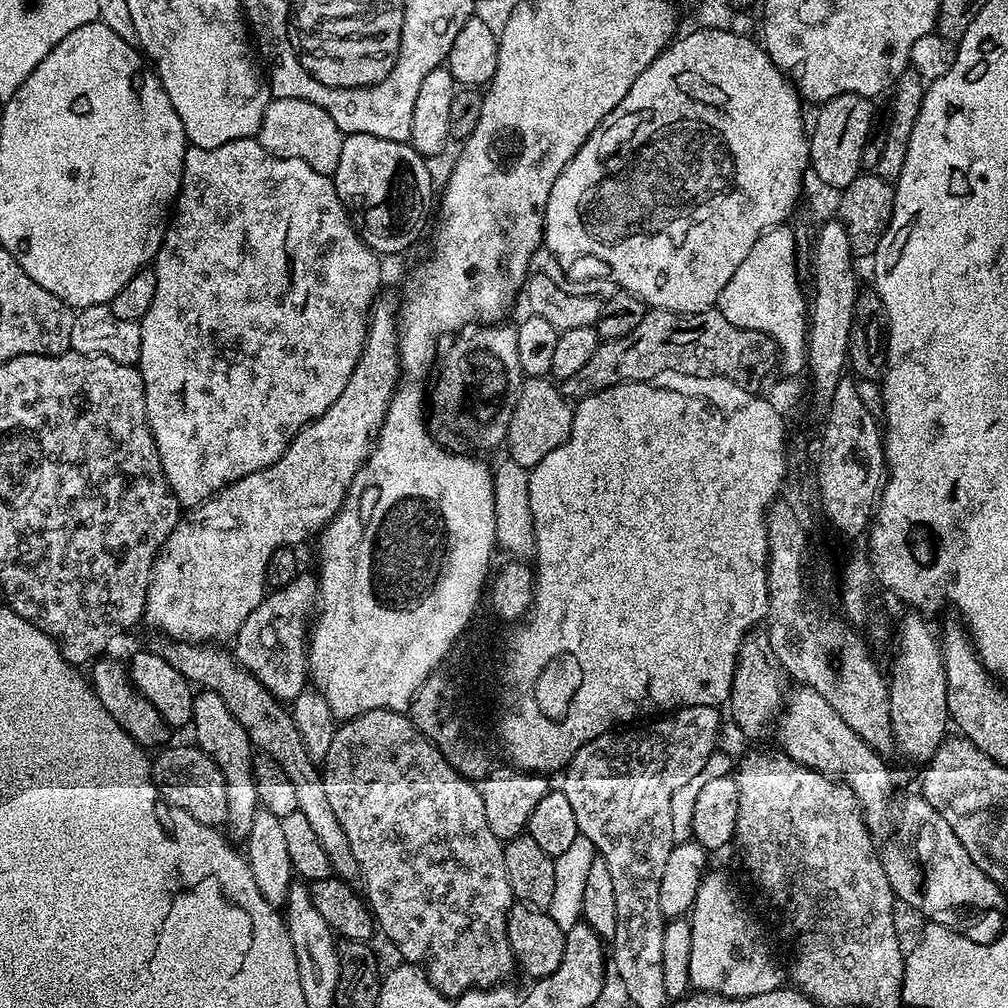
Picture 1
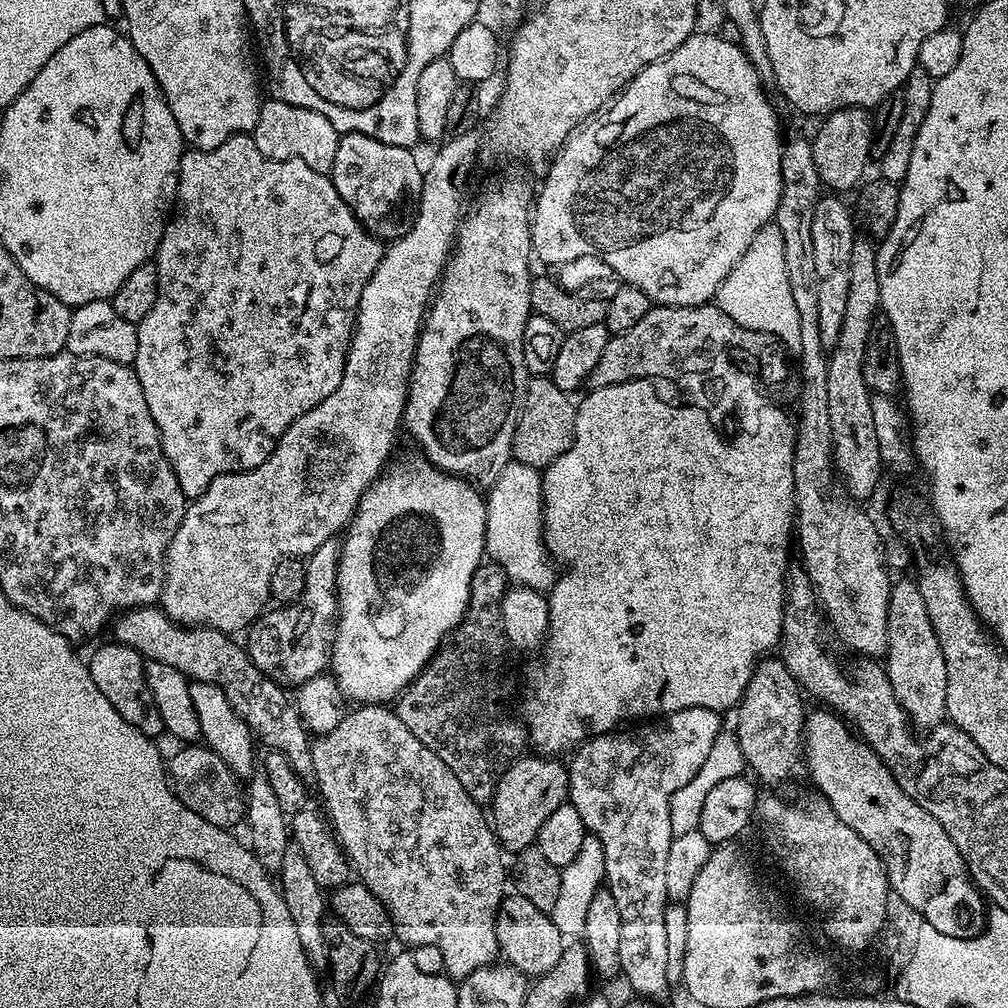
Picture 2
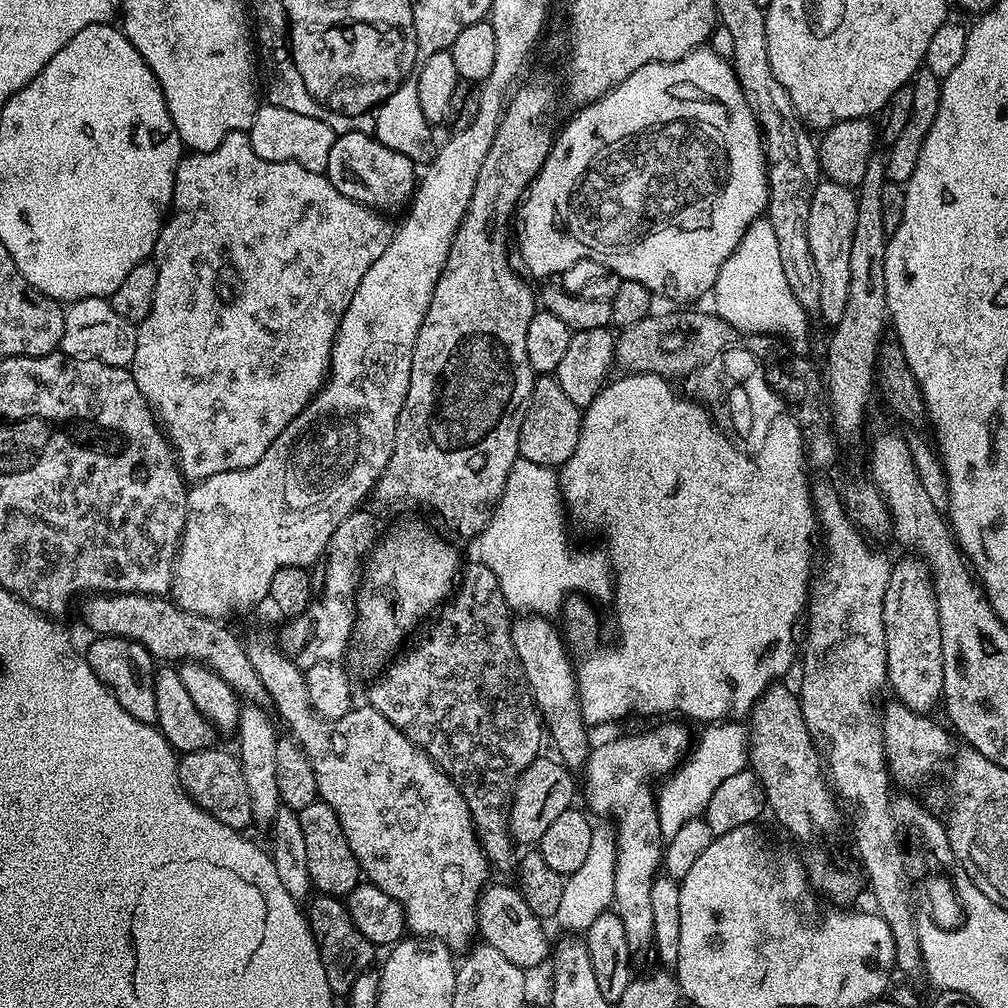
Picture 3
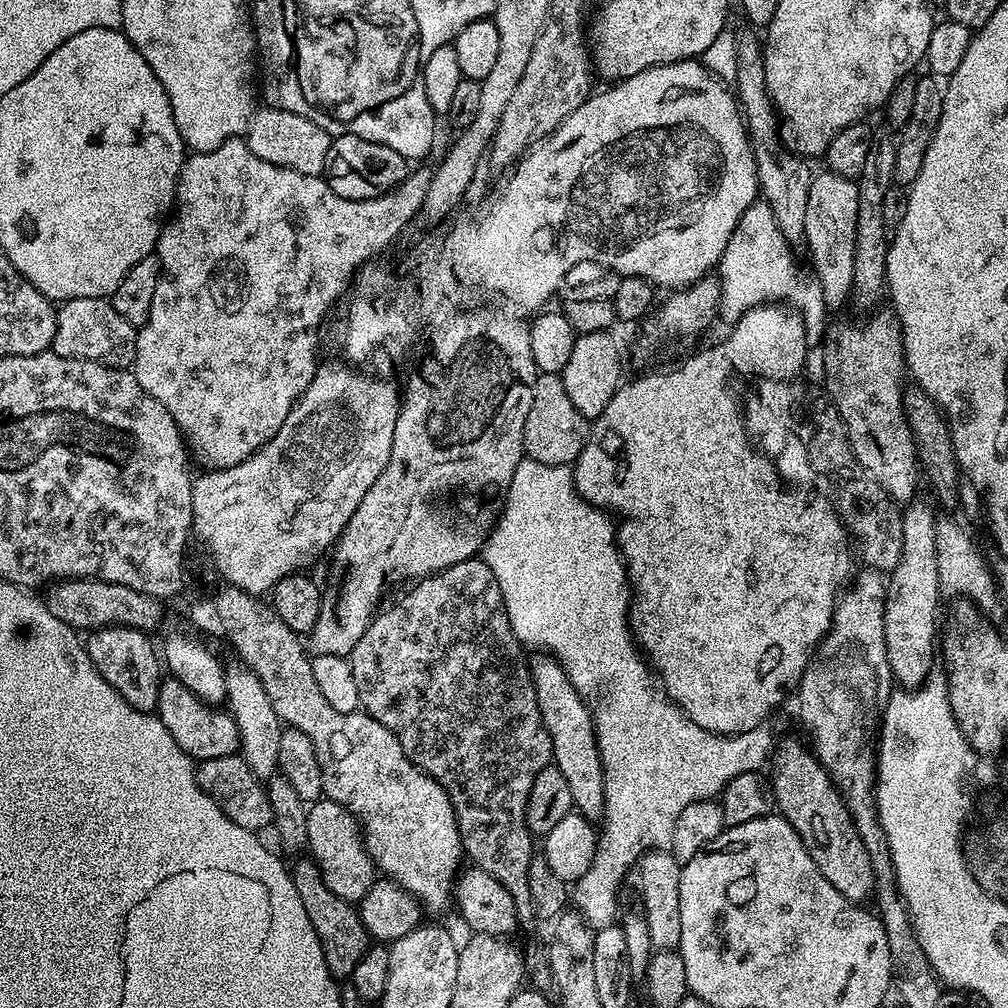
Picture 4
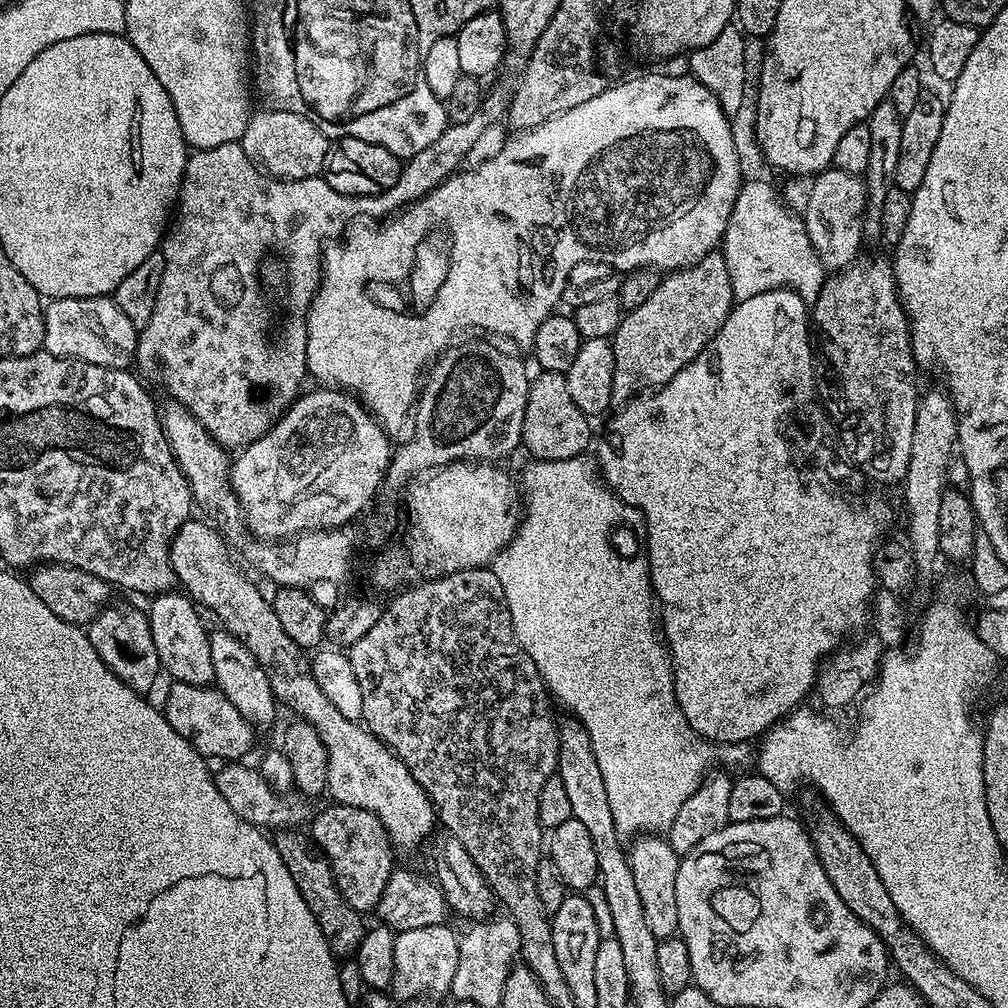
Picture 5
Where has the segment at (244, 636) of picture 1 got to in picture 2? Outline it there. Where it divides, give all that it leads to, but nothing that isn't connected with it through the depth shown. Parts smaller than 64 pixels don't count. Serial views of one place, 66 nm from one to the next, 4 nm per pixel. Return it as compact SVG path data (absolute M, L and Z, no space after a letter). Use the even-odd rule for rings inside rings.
M336 538L322 542L322 546L307 557L304 565L306 586L300 599L293 600L291 604L269 607L247 629L248 656L258 670L281 686L299 686L302 682L310 682L310 678L321 675L329 667L338 615L336 571L340 545L341 541Z

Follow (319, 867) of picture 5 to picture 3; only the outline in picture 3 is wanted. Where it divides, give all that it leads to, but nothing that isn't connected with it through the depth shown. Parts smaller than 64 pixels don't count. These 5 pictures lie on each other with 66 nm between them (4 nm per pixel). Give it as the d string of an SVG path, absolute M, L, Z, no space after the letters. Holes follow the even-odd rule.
M313 895L307 901L306 915L320 951L322 966L326 969L326 982L330 982L337 997L347 997L350 986L354 986L358 974L373 967L372 959L378 952L377 945L371 944L366 934L362 934L362 930L354 926L354 918L350 918L347 903L339 896Z

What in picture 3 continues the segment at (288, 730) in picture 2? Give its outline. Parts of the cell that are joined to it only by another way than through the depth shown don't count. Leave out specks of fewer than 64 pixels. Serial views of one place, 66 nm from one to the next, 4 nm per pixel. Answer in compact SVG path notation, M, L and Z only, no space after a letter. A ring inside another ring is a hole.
M110 592L89 595L84 602L80 608L80 616L92 634L117 636L138 642L146 646L146 650L157 661L164 660L160 662L189 660L203 664L214 670L214 674L218 674L218 678L222 678L226 686L233 688L241 701L251 702L256 706L269 703L268 691L266 686L262 686L262 678L258 678L258 670L254 670L254 665L250 663L244 649L244 640L236 637L227 628L227 623L182 610L171 599L163 596Z

